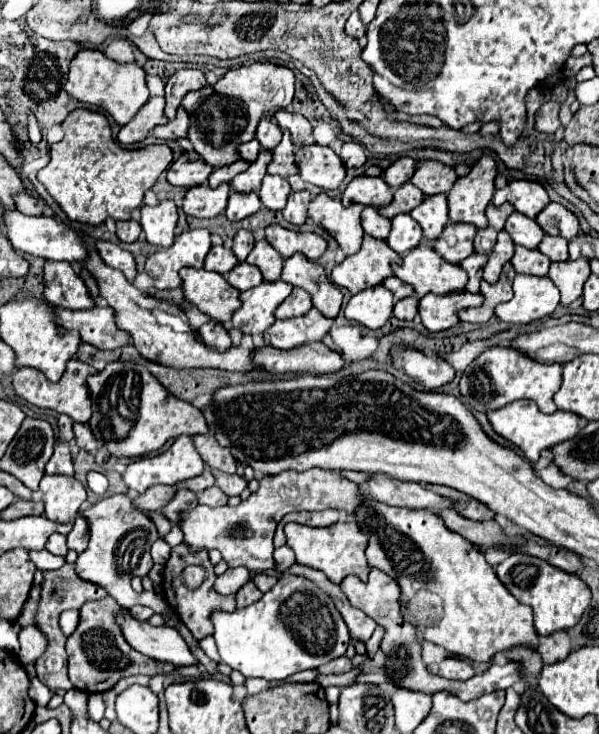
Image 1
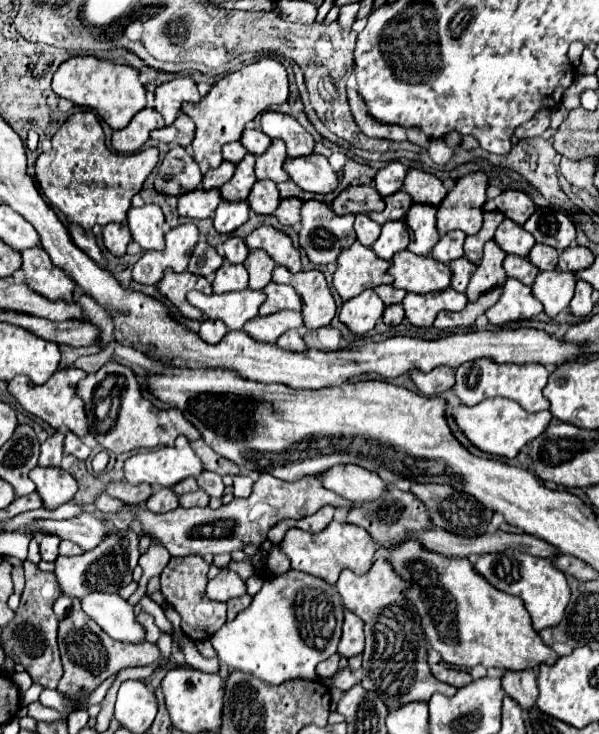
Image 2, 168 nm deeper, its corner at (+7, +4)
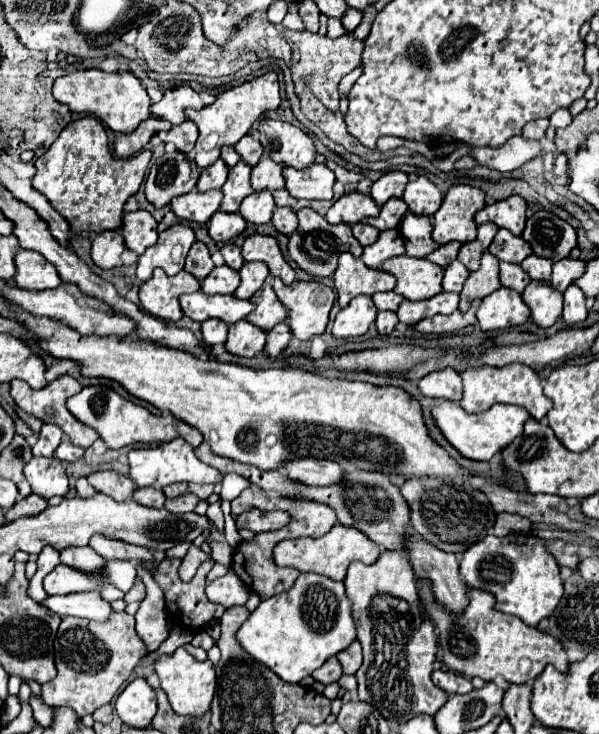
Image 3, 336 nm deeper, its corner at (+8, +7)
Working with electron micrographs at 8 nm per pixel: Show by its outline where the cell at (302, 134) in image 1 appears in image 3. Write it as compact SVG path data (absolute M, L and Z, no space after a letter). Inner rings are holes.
M262 119L258 125L260 143L264 147L264 155L274 159L276 163L306 169L316 159L316 149L312 139L296 125L276 121L276 119Z

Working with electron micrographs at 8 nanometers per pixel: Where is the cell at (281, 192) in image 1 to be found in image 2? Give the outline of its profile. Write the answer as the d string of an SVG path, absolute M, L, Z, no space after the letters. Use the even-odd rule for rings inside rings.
M257 180L249 194L249 206L257 214L273 214L279 206L279 190L271 180Z

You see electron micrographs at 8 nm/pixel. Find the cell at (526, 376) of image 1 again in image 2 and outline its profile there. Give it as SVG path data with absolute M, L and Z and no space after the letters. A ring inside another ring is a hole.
M473 360L457 368L457 382L453 386L455 394L465 406L475 406L481 400L503 396L519 402L527 412L549 410L549 400L543 396L549 372L543 364L495 364L493 360Z

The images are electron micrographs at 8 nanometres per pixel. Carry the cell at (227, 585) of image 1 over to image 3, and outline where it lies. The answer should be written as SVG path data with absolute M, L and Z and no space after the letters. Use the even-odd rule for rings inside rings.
M228 571L228 575L214 579L206 585L206 595L212 603L220 603L228 609L234 605L246 605L250 589L236 577L234 571Z

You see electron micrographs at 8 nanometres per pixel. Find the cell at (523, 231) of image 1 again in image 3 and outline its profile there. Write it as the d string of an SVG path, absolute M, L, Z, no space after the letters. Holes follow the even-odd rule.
M498 229L490 249L488 249L494 257L498 257L498 261L506 261L506 263L522 263L528 255L532 255L530 245L522 239L516 237L512 233L508 233L506 229Z

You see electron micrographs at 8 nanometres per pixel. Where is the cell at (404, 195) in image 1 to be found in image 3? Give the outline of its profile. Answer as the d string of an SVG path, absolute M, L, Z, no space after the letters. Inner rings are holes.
M390 199L386 205L382 205L380 215L374 219L366 219L368 225L374 225L378 231L386 229L396 229L402 223L402 217L406 213L406 203L402 199Z

